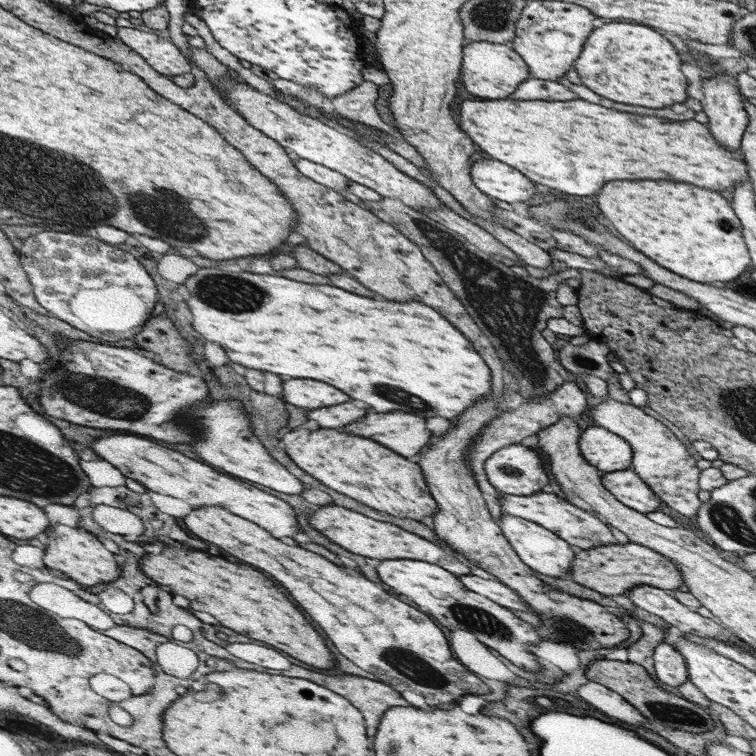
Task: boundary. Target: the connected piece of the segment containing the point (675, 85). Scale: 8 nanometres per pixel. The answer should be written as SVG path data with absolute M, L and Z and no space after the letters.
M613 21L598 23L592 29L574 61L574 68L582 84L608 100L644 108L666 108L688 98L688 80L682 74L680 64L676 48L662 34L654 32L652 27Z

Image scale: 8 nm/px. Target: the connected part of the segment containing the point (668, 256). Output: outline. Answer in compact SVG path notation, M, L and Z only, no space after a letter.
M666 180L608 182L600 190L600 212L612 222L618 234L624 236L636 250L652 258L656 264L688 280L702 284L728 282L738 278L750 266L750 254L742 237L742 223L736 218L730 202L716 192L688 186L684 182L666 182Z

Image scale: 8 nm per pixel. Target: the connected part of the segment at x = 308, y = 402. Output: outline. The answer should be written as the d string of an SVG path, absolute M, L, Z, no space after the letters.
M292 378L292 380L284 382L282 394L286 398L285 402L300 408L310 408L310 410L350 400L340 390L336 390L324 382L302 380L302 378Z

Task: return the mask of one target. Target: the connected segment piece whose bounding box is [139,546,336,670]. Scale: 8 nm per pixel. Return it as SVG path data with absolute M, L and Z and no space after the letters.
M166 546L160 554L146 553L139 560L139 567L155 584L168 589L172 595L180 594L188 598L190 608L212 614L222 626L254 640L262 640L310 666L324 670L336 668L334 656L324 638L262 572L244 564L232 564L218 556L208 556L204 552L176 550L174 546Z

